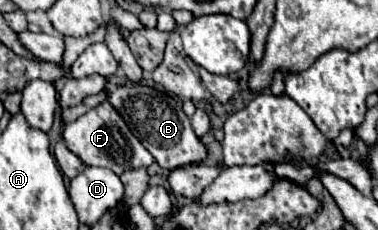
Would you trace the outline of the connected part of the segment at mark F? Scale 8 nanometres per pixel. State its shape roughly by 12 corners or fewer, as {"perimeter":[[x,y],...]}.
{"perimeter":[[102,101],[68,123],[66,147],[116,175],[154,157]]}

